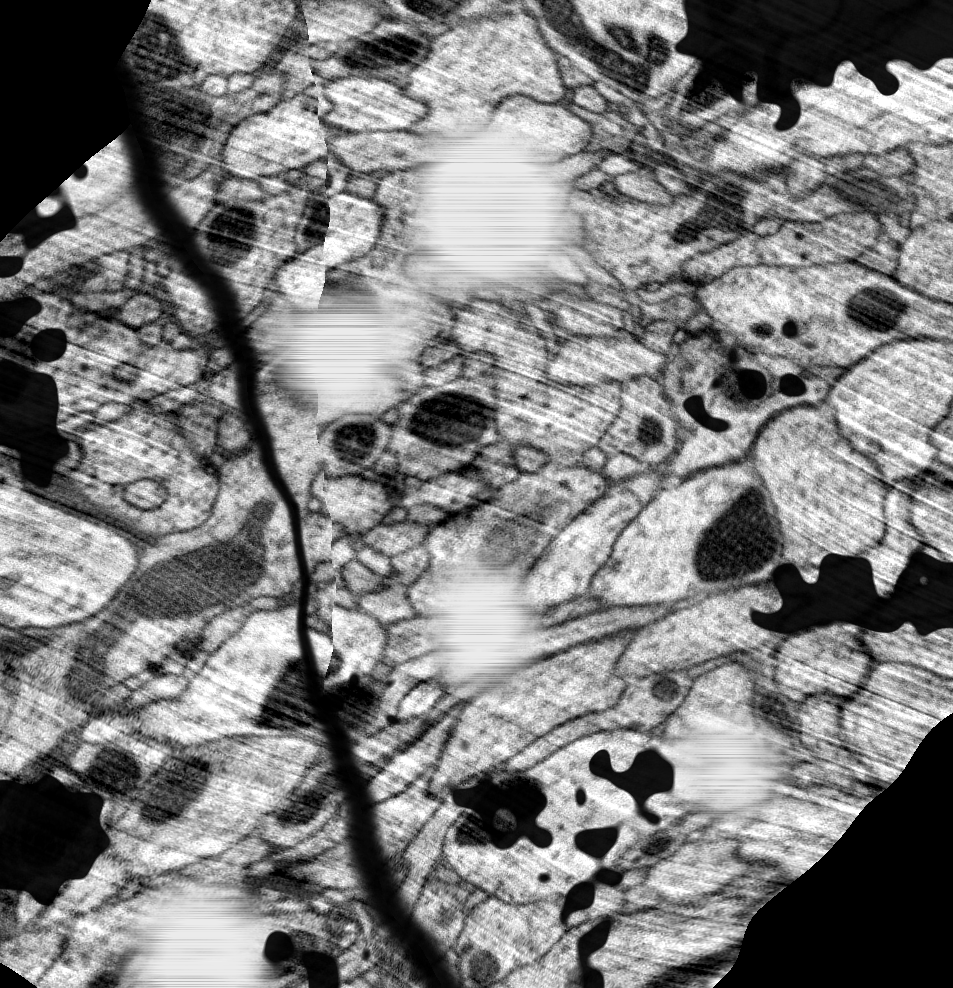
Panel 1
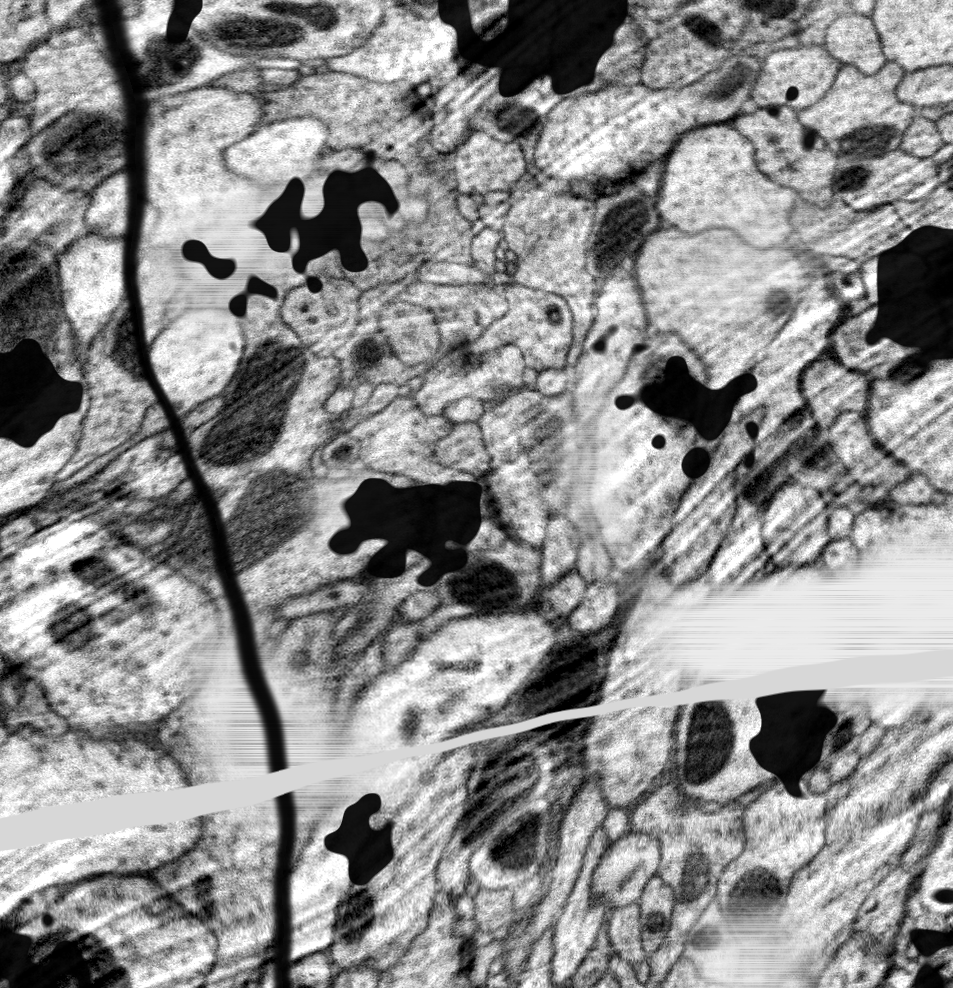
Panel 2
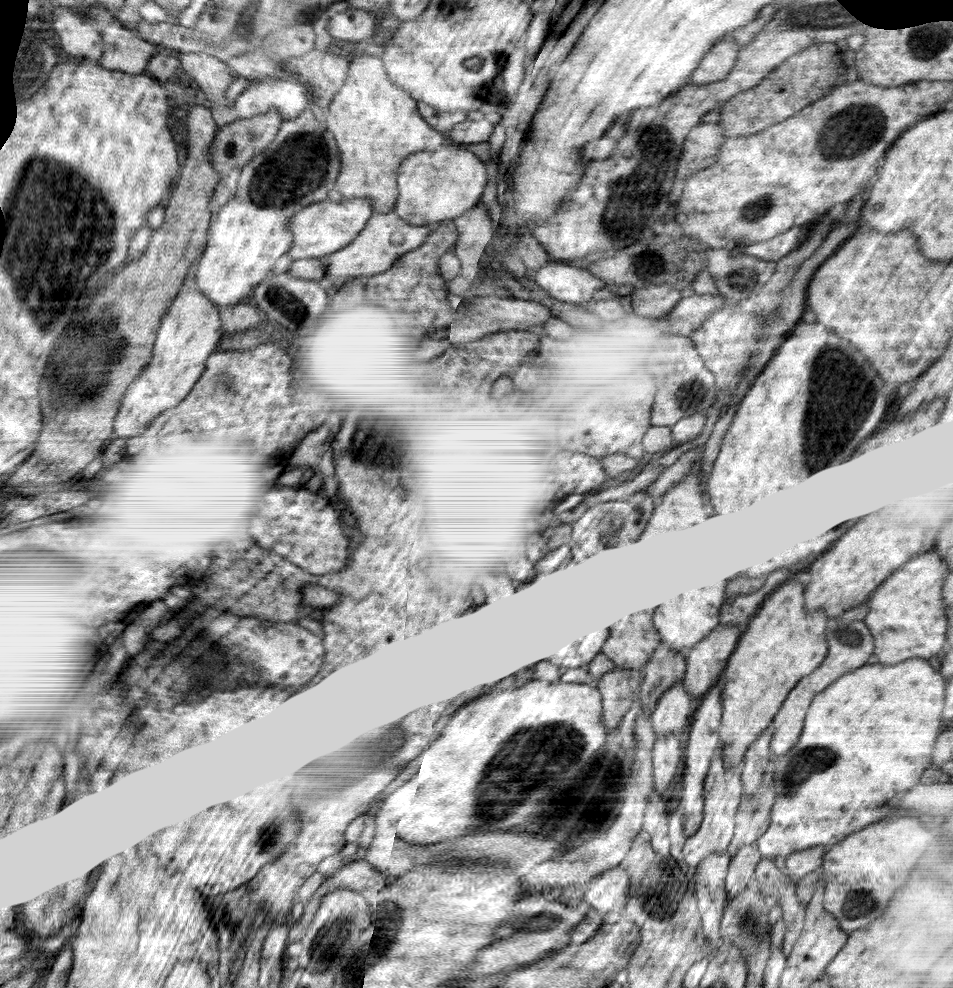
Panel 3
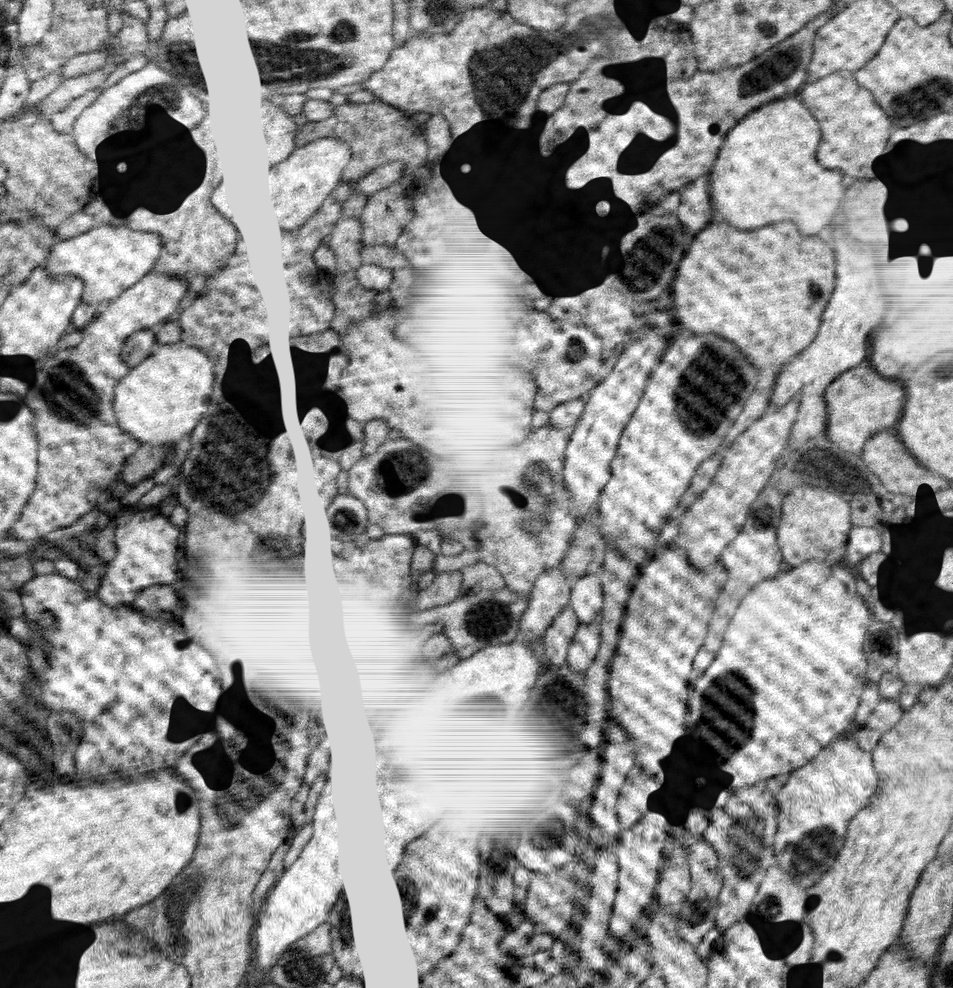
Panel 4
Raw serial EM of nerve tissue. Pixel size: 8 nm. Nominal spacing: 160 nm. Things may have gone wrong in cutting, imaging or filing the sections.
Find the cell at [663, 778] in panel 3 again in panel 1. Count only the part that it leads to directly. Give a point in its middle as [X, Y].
[423, 697]

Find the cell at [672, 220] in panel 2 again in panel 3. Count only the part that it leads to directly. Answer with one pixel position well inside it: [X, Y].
[924, 186]

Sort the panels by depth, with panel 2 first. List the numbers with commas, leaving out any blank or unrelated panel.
2, 4, 1, 3

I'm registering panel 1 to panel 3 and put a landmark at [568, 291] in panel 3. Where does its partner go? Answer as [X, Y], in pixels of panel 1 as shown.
[584, 293]

